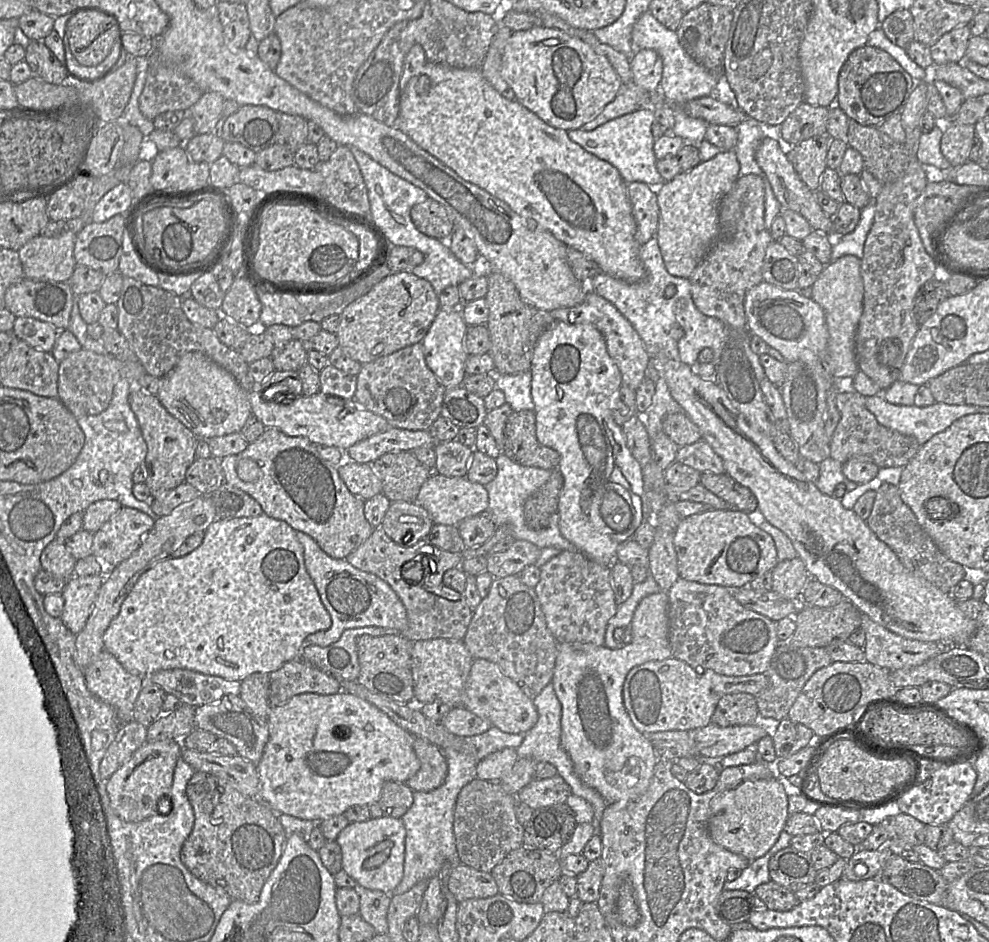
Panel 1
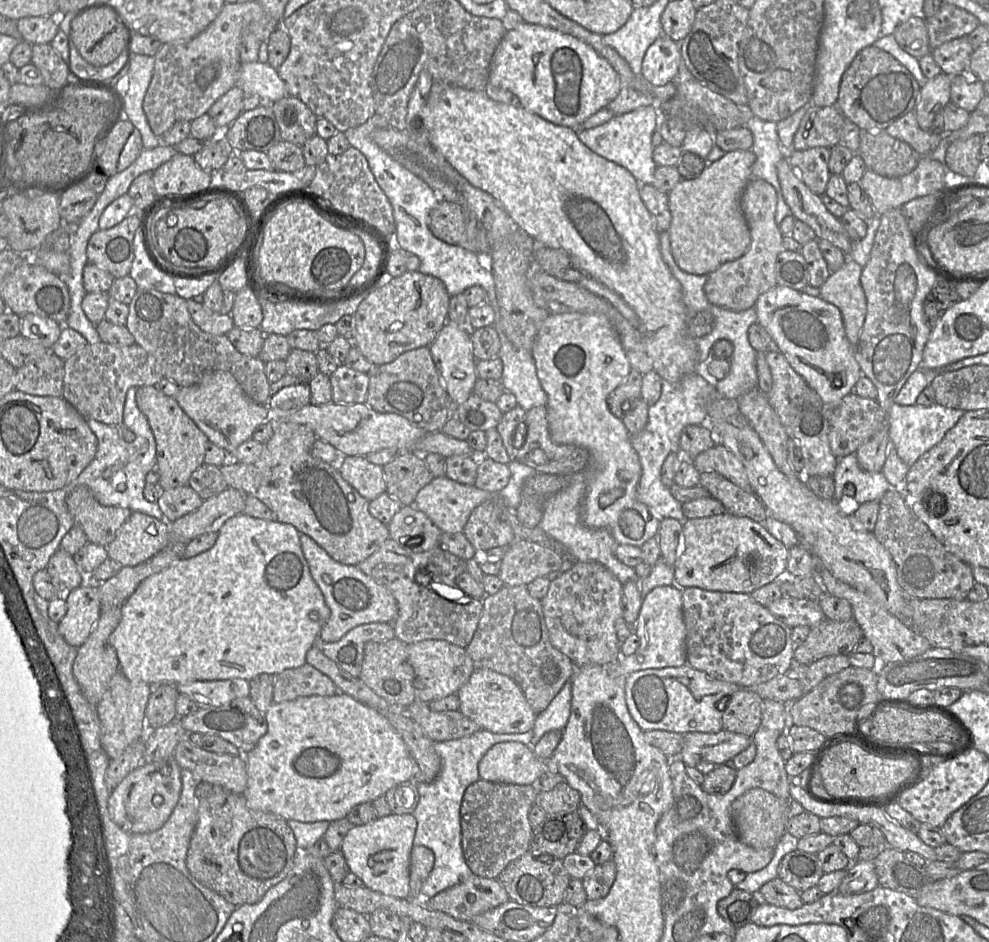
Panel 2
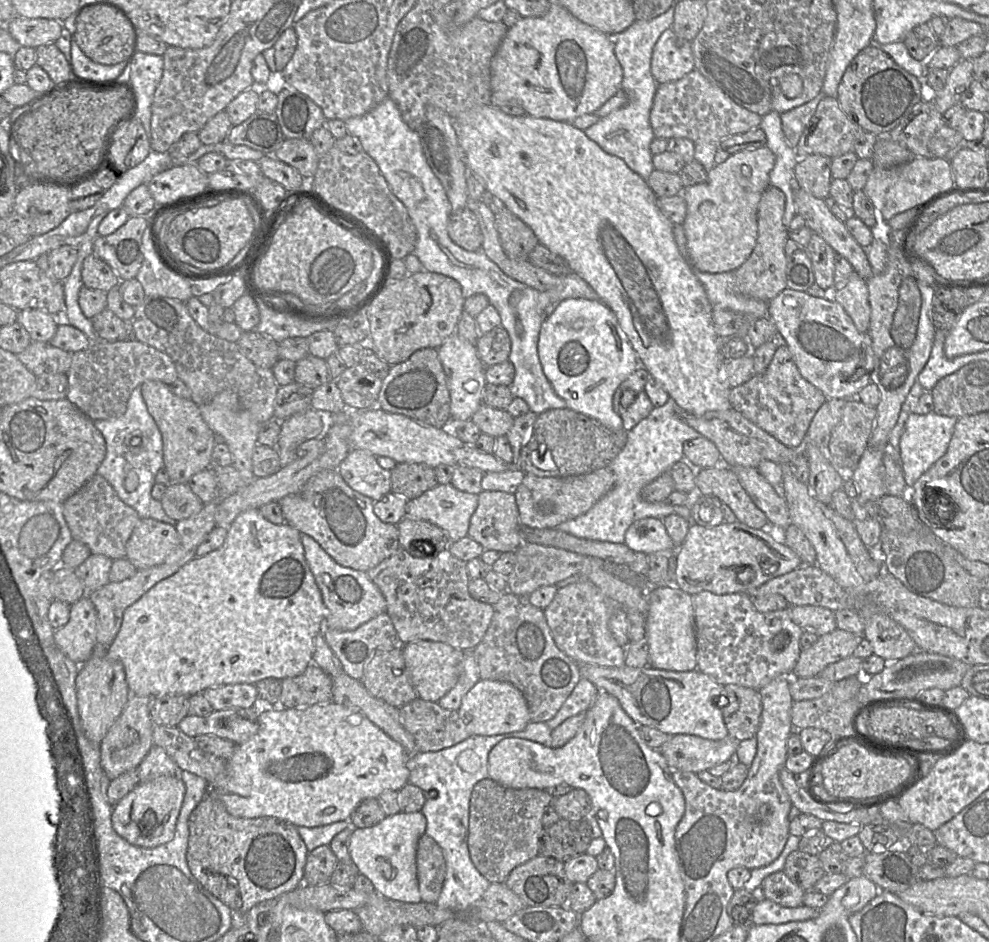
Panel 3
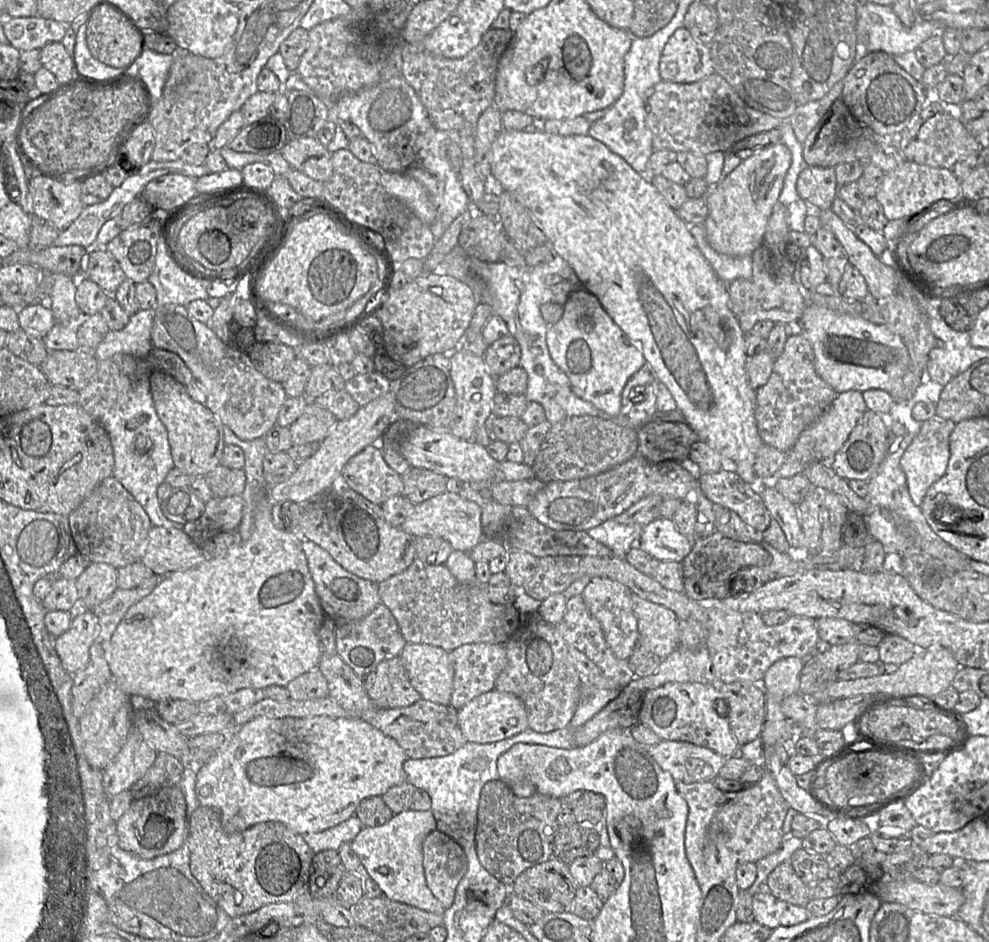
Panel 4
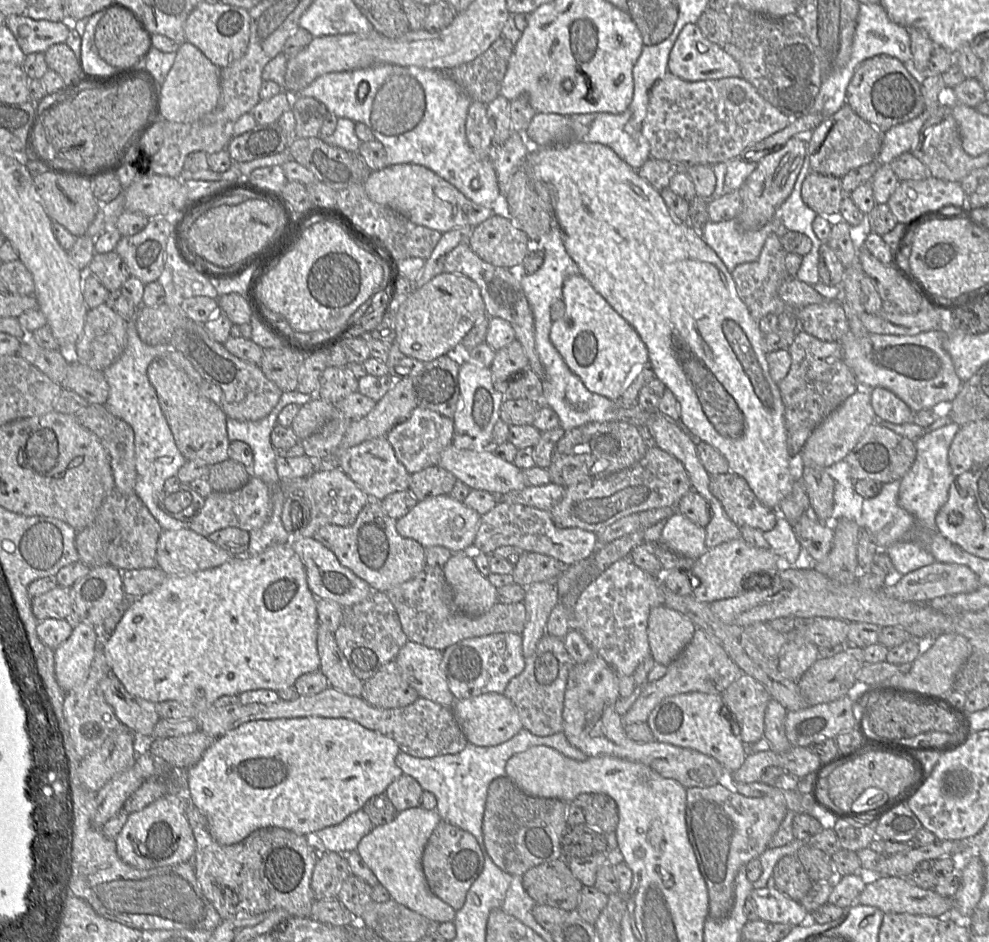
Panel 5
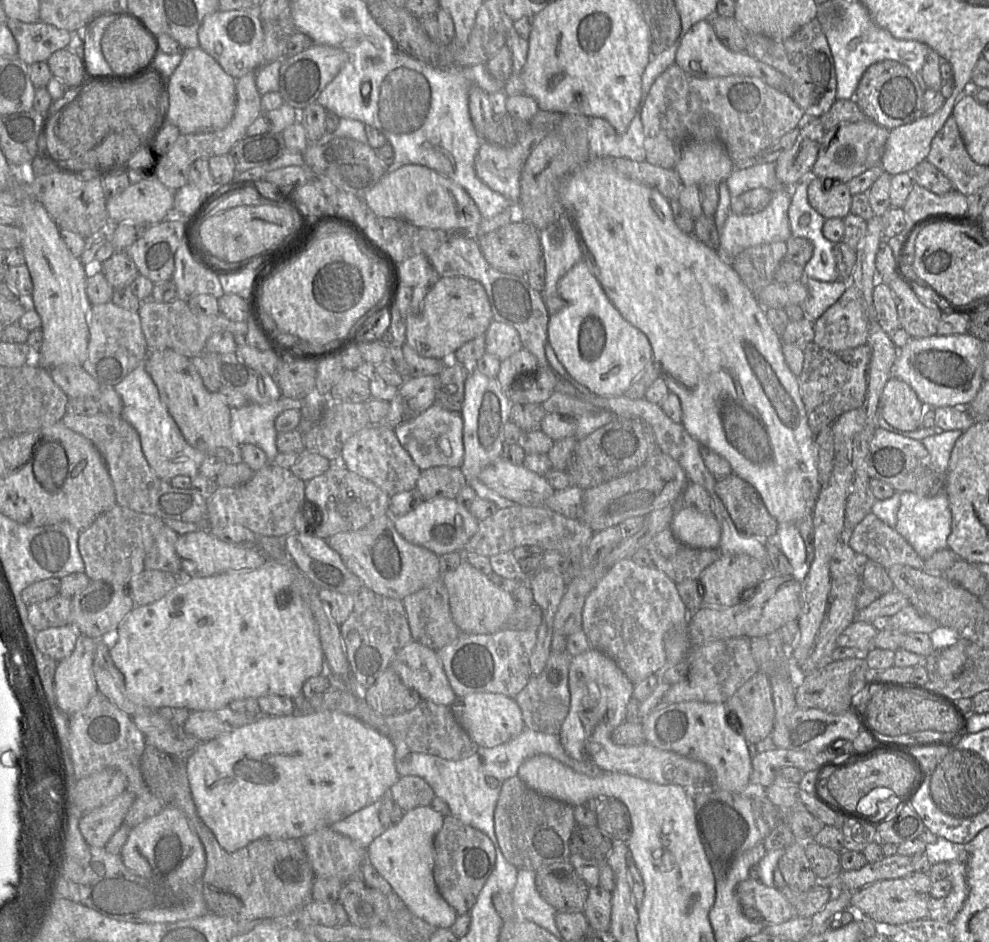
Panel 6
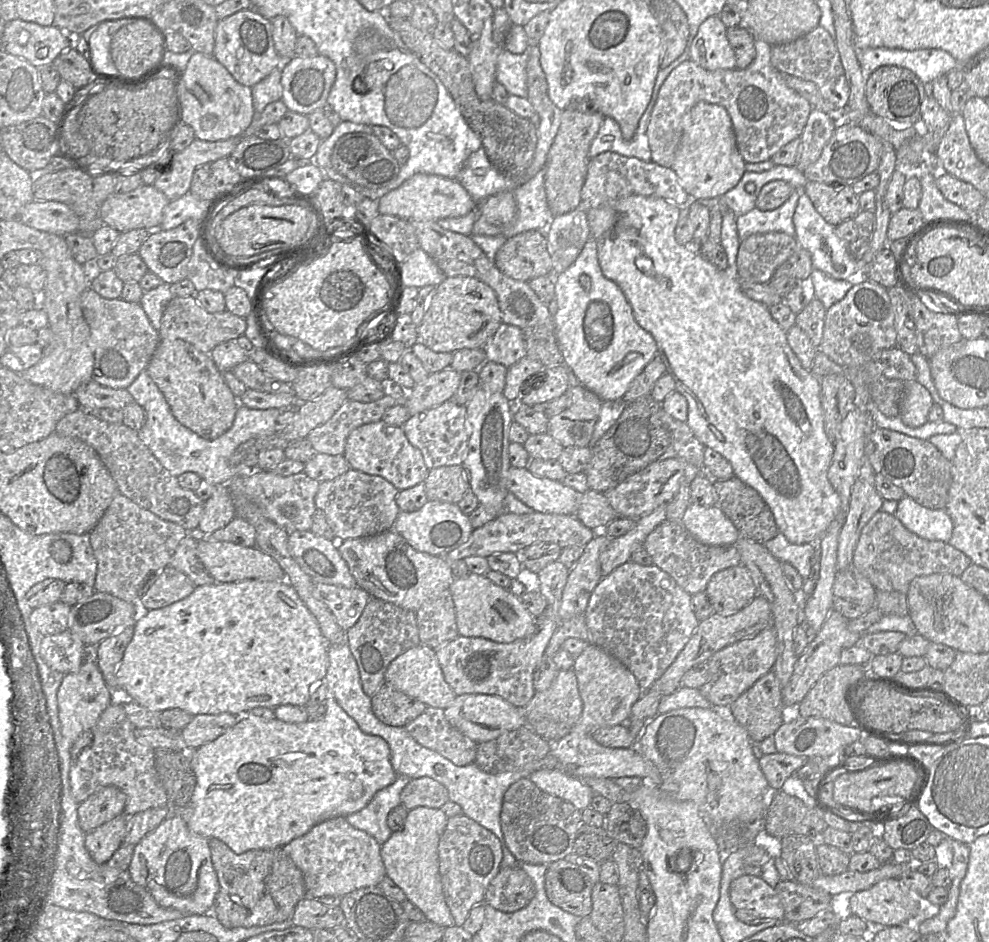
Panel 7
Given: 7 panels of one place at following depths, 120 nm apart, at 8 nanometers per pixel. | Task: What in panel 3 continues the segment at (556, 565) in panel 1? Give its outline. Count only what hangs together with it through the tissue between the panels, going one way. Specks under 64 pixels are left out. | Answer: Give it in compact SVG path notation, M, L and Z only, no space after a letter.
M582 580L558 589L552 602L543 611L556 646L574 662L601 667L619 667L624 665L625 647L619 645L608 627L608 621L615 606L617 605L595 584Z

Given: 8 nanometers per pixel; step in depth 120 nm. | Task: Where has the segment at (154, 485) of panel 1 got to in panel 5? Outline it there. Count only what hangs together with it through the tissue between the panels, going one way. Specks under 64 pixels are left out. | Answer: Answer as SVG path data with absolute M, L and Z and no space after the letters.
M167 356L154 359L147 374L154 387L158 401L171 429L175 444L187 461L204 461L209 466L229 459L230 441L227 434L228 417L221 408L206 398L187 374Z

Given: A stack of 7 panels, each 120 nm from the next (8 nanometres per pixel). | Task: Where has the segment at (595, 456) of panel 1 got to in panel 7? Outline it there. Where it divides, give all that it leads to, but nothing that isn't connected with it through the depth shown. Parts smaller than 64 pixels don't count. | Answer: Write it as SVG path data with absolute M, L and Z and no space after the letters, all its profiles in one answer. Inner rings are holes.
M593 238L587 240L571 266L554 276L554 282L557 302L557 312L553 316L554 332L565 365L574 373L579 383L603 401L622 400L630 383L658 355L653 336L637 323L632 307L620 287L602 273L597 243ZM690 503L681 522L698 541L707 545L732 545L740 533L718 505Z

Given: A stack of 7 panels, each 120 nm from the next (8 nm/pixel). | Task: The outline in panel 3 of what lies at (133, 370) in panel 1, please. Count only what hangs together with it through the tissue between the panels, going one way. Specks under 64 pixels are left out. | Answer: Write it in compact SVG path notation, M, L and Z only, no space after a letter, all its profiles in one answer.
M133 337L117 342L92 342L87 349L73 353L66 375L69 384L66 399L92 421L122 416L132 391L145 381L157 380L170 386L178 380L176 367L167 354Z

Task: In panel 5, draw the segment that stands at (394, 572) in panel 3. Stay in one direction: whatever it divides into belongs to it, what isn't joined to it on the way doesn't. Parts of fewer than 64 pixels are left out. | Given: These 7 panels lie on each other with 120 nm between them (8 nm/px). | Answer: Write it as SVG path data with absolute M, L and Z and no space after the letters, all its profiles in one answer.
M426 566L414 578L385 593L396 609L402 630L408 640L440 651L469 638L497 633L521 635L527 620L523 602L513 604L497 602L487 612L478 616L462 613L454 603L453 594L445 579L443 569L430 566Z

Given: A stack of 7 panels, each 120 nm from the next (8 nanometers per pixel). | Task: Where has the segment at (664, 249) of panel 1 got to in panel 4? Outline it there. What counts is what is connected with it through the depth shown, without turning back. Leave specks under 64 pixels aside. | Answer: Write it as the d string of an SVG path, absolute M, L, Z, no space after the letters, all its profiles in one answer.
M779 143L754 150L756 152L752 156L742 160L714 188L709 186L708 191L705 193L709 209L708 216L704 222L707 241L716 252L730 257L751 256L763 243L768 220L774 206L779 201L784 178L791 165L791 153L784 144Z

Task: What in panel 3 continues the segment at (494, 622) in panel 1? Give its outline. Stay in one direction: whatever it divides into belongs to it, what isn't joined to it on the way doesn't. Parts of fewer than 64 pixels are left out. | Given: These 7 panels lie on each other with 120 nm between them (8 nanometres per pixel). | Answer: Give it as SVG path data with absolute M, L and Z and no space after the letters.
M505 591L492 606L491 623L480 643L471 650L477 660L480 678L512 684L523 694L530 720L547 722L555 716L582 677L579 665L556 646L544 611L533 606L528 597Z

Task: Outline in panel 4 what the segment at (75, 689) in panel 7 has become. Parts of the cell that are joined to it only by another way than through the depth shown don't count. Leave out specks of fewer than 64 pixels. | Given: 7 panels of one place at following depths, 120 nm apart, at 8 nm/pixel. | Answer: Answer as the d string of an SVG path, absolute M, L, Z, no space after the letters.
M78 606L70 628L55 639L55 649L64 669L75 674L86 667L90 646L97 632L97 618L90 609Z

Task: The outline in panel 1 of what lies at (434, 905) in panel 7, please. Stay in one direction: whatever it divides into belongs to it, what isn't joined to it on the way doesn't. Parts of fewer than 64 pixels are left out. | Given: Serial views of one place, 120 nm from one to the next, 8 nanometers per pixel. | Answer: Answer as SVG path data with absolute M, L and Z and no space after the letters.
M381 817L353 822L337 837L342 850L342 869L352 877L359 889L391 894L403 878L406 828L401 818Z

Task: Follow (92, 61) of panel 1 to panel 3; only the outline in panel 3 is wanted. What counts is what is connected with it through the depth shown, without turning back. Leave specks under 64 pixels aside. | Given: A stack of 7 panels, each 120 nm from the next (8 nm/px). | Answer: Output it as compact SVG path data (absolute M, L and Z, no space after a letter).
M109 3L88 6L77 12L74 38L82 52L92 61L114 65L129 61L134 54L132 46L137 30L122 10Z

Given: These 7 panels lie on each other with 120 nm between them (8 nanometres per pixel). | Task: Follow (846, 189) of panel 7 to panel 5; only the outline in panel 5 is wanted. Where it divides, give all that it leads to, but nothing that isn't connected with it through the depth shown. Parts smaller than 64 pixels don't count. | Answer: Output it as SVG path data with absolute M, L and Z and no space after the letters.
M810 172L801 187L803 202L818 215L839 218L841 202L846 194L841 178Z

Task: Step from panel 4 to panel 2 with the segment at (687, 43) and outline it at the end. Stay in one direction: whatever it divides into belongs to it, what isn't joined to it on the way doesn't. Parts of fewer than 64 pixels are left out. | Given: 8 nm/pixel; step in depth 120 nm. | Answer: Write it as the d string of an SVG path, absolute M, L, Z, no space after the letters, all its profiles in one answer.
M660 35L647 49L642 62L642 77L653 86L663 86L678 75L682 61L680 43Z

